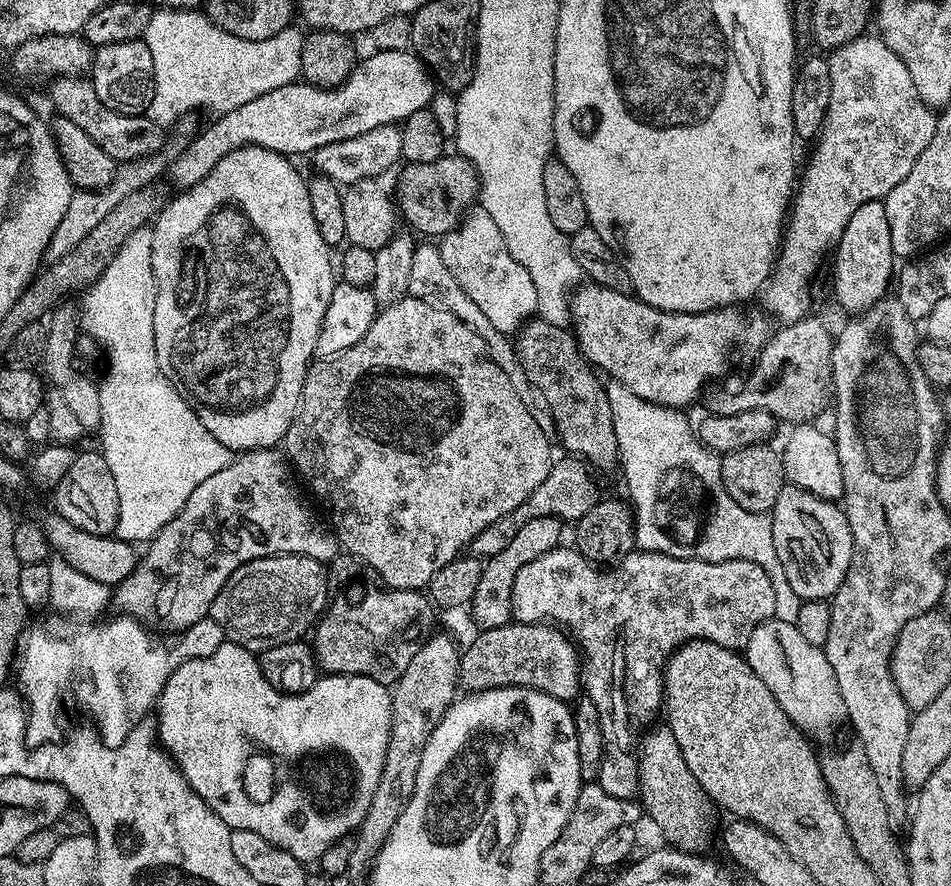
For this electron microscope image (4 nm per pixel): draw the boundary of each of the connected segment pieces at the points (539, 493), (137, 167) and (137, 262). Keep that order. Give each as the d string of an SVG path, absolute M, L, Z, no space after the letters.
M579 458L564 459L568 460L557 459L553 463L550 474L546 474L542 486L538 486L538 490L534 490L534 494L530 494L530 498L526 498L522 506L514 506L510 514L502 514L498 522L490 522L486 530L476 535L476 539L470 545L471 555L477 558L487 558L500 553L514 539L514 534L518 534L518 530L522 530L522 526L526 526L526 522L531 522L533 518L555 516L561 522L567 522L567 520L575 522L583 518L586 510L593 508L597 502L598 493L596 493L596 484L592 481L591 474L593 473L589 465Z
M157 154L154 156L143 156L137 160L123 161L117 167L116 177L110 182L110 186L102 192L86 192L83 190L73 191L70 198L70 206L66 206L66 214L62 214L62 222L58 222L58 230L54 230L54 234L50 238L48 243L48 255L49 261L55 261L64 254L68 254L70 250L73 250L74 246L78 245L78 242L85 238L86 234L90 233L90 230L94 229L94 226L98 225L98 222L102 221L102 218L106 214L110 213L110 210L117 206L118 202L122 202L127 195L134 194L135 191L142 190L148 185L157 183L161 179L160 175L167 173L170 168L169 157L164 154Z
M145 226L134 230L130 238L127 238L126 242L122 243L121 249L114 255L113 261L106 266L105 272L91 284L91 287L83 293L82 297L84 297L82 320L85 325L88 323L88 328L86 328L87 335L94 337L98 341L103 355L106 357L106 368L108 364L108 373L105 374L104 380L101 379L99 381L101 424L98 429L98 436L100 436L100 445L98 445L98 448L106 458L106 466L110 466L110 474L114 474L114 486L118 486L118 522L116 523L114 535L117 540L126 540L129 542L141 542L140 540L144 540L143 542L151 542L184 509L186 506L186 498L190 498L190 494L194 494L194 490L198 490L198 486L202 486L202 482L206 482L206 478L210 478L210 474L218 474L218 470L226 467L234 458L234 453L231 448L222 446L222 442L218 442L218 438L214 438L214 434L210 434L210 430L206 430L206 426L202 426L198 414L182 395L181 389L177 388L172 381L164 377L162 370L158 366L158 358L154 350L156 279L154 278L154 270L152 269L151 227Z

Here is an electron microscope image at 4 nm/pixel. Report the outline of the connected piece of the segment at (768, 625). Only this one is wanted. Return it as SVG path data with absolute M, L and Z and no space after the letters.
M775 618L764 620L752 629L742 655L752 667L752 673L770 686L770 694L778 698L778 706L786 710L801 732L813 737L828 736L832 728L845 727L848 707L842 702L834 666L826 662L823 647L806 642L806 638L798 634L795 624Z

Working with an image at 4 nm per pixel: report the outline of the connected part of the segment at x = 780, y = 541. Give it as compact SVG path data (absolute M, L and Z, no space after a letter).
M785 483L778 494L778 502L774 502L770 513L773 522L774 547L782 567L786 570L787 581L800 601L828 600L836 595L838 586L846 578L846 570L852 557L852 535L850 522L846 518L843 507L831 500L823 500L808 493L805 489L791 483Z

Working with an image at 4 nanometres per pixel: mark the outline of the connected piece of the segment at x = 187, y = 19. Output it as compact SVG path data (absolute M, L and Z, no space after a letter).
M157 8L142 37L154 58L154 98L150 102L147 115L155 124L169 126L179 116L192 112L195 108L209 108L212 114L229 112L278 86L297 83L302 66L302 46L305 33L296 26L284 28L265 40L238 38L222 30L208 19L203 11L190 8Z

